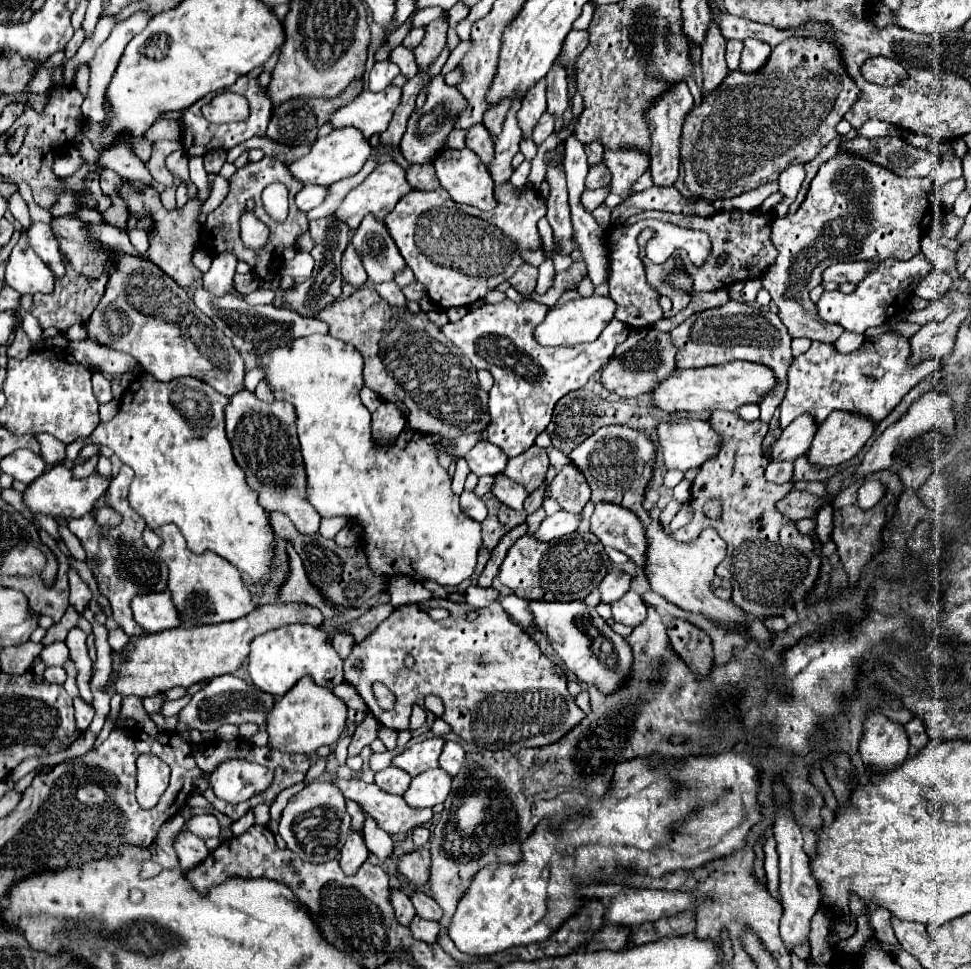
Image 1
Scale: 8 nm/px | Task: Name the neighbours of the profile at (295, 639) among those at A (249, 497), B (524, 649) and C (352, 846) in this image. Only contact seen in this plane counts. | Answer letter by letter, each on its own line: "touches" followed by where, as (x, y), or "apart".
A: apart
B: touches (343, 671)
C: apart

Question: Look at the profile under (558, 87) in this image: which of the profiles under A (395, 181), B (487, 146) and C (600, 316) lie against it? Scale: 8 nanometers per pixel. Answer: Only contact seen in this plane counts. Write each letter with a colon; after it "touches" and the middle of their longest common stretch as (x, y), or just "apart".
A: apart
B: apart
C: apart

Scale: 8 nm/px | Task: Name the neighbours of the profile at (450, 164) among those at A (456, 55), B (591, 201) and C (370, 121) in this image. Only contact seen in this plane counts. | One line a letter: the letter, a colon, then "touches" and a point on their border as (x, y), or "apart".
A: apart
B: apart
C: apart

